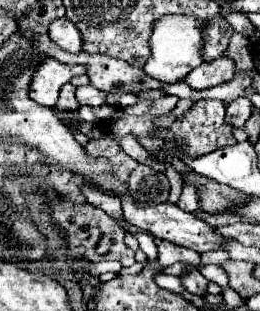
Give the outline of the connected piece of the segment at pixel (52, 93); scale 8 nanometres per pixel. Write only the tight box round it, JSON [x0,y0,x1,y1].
[29,57,85,107]

